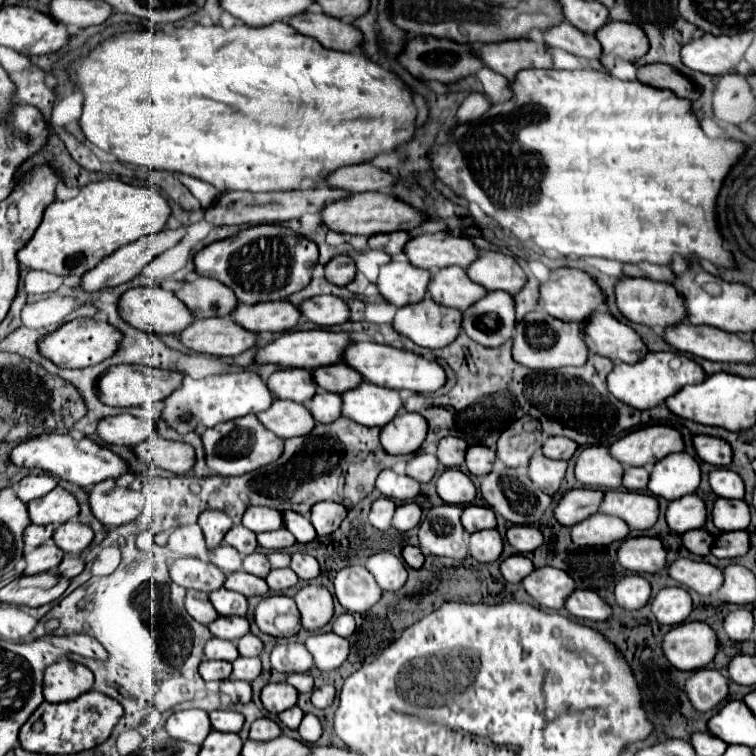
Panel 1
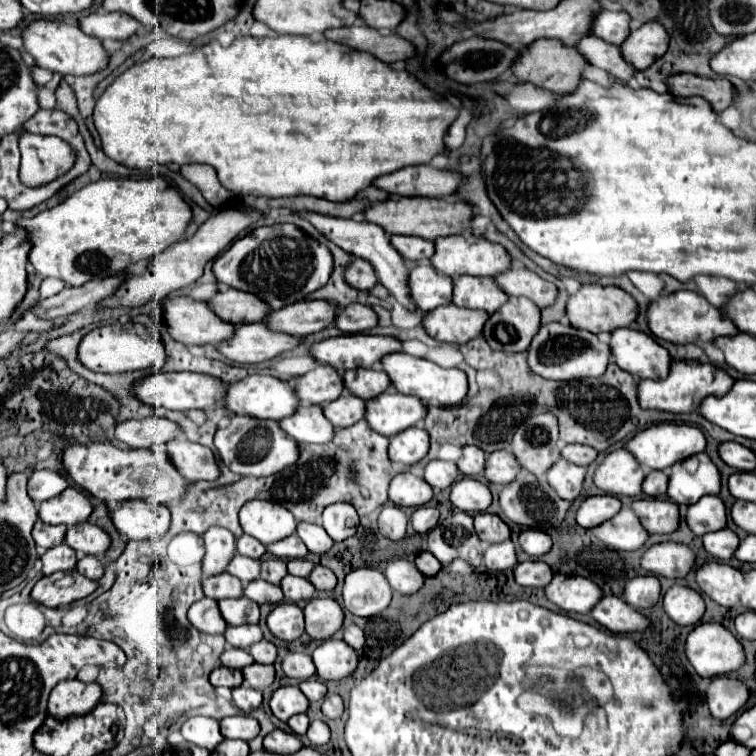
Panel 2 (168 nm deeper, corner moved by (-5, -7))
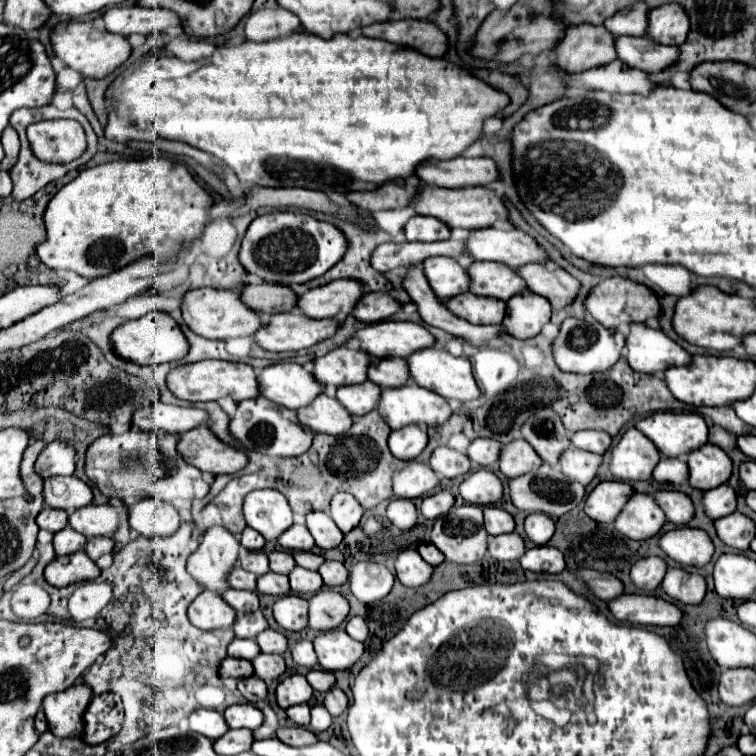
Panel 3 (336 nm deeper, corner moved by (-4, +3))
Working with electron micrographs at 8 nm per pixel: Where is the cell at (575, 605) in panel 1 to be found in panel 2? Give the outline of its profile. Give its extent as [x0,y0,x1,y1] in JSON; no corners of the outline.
[591,597,651,633]

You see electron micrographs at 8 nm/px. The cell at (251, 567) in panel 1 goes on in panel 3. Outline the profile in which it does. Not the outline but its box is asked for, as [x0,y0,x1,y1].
[268,551,296,575]

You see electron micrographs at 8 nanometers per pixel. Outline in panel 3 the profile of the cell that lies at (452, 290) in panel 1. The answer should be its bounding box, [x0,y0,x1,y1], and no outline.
[468,263,526,301]

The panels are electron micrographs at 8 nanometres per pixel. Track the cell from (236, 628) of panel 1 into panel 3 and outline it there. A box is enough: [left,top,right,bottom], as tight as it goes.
[234,611,268,639]

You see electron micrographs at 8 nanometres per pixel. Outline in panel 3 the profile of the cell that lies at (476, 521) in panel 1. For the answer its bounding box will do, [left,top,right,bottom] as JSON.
[484,507,514,535]

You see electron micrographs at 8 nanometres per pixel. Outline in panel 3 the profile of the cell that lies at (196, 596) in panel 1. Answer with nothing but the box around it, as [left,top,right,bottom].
[188,589,236,629]

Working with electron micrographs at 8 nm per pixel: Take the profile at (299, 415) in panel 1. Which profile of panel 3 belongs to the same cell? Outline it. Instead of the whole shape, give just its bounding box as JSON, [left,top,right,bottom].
[296,393,352,435]

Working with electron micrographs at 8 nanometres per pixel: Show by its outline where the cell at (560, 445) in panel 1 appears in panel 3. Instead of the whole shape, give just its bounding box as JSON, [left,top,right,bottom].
[570,431,612,455]

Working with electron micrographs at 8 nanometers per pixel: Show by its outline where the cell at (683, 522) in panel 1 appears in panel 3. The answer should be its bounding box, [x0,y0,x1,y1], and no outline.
[702,483,736,521]

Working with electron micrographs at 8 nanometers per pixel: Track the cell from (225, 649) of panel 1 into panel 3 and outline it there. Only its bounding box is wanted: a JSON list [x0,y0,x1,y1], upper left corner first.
[228,639,260,659]

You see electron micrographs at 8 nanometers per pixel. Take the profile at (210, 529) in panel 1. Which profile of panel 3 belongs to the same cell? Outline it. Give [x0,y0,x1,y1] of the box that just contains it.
[188,525,240,593]

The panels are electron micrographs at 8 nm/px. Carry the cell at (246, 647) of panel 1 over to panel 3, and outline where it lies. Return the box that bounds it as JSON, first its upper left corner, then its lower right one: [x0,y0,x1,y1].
[256,629,288,655]

